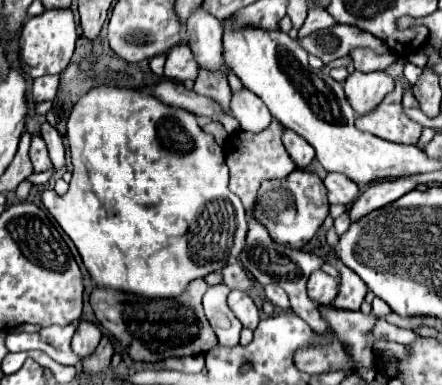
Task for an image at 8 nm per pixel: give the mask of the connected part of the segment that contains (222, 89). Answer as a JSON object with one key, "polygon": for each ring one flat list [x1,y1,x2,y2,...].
{"polygon":[[200,67,198,79,194,83,194,91,200,95,208,95,208,97,216,99,228,111,232,91,230,91,230,85,226,81,226,75,212,75,212,71,204,71]]}

